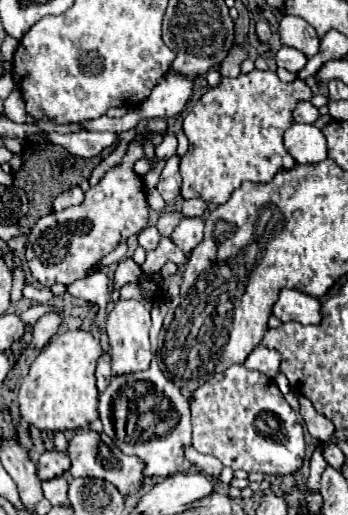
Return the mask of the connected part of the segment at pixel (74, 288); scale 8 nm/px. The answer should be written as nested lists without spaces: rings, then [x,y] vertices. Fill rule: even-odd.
[[[94,272],[92,276],[86,276],[82,280],[76,280],[68,286],[68,292],[70,294],[82,294],[82,300],[86,302],[92,302],[100,308],[98,312],[98,318],[96,318],[96,324],[98,324],[98,330],[100,330],[100,344],[102,344],[102,350],[108,352],[110,346],[108,346],[108,336],[104,332],[104,318],[106,318],[106,302],[108,302],[108,282],[110,278],[104,274],[104,272]]]

